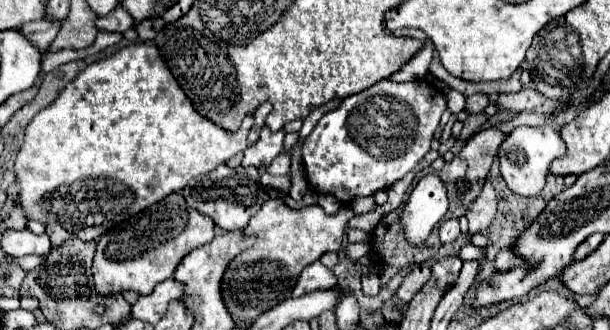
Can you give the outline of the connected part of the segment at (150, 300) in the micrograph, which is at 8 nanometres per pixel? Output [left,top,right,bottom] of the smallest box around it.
[132,278,184,310]

